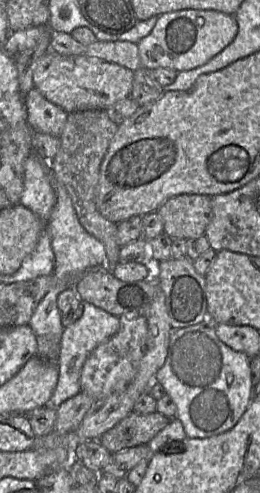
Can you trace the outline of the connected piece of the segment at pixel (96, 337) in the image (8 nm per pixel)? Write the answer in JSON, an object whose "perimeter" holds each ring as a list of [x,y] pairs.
{"perimeter":[[[83,302],[83,314],[79,320],[64,328],[61,350],[57,360],[59,377],[49,405],[57,409],[64,401],[81,392],[80,376],[82,367],[90,353],[101,343],[111,338],[119,329],[119,317],[112,315],[95,305]]]}

